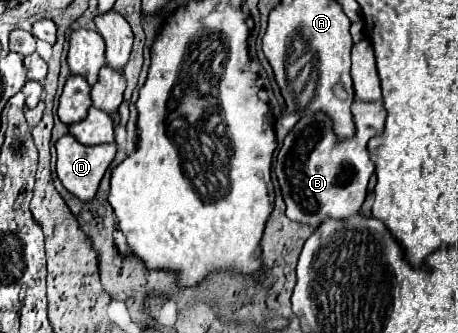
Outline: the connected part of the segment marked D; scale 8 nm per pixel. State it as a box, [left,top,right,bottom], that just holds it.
[56,135,116,203]

